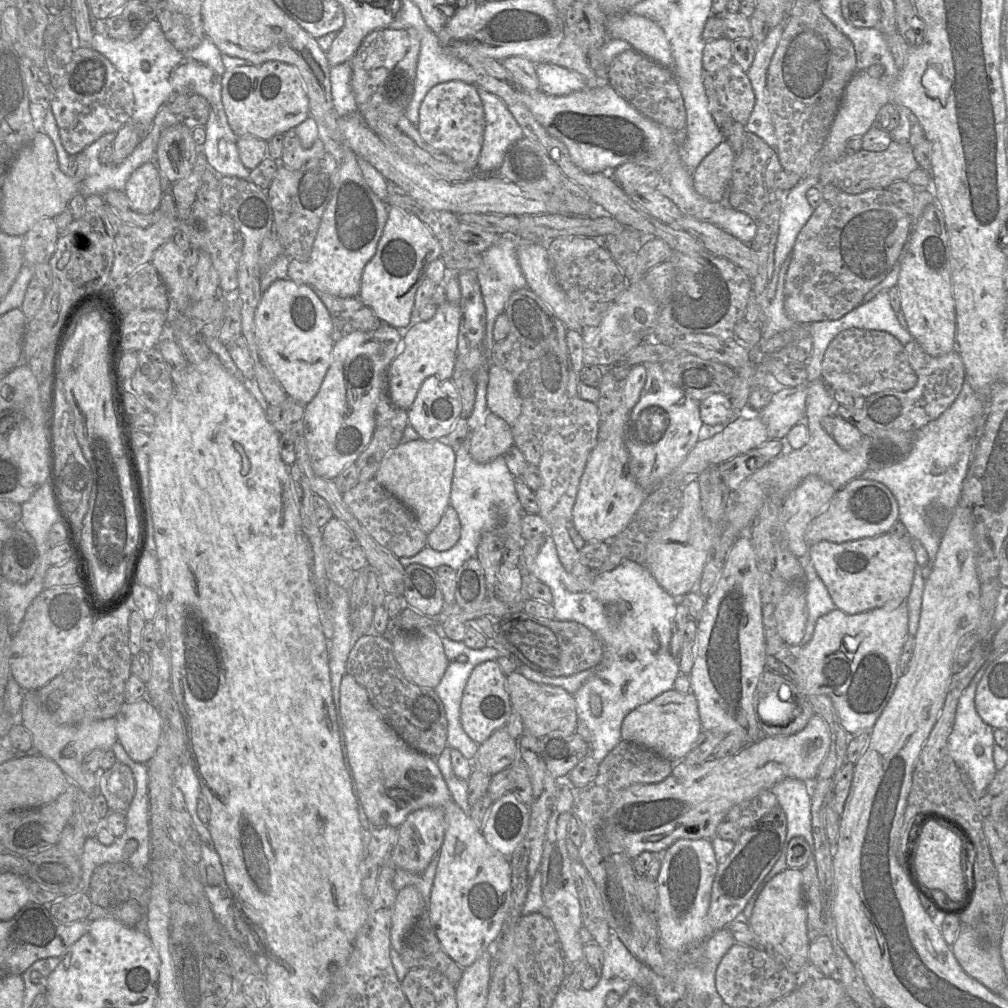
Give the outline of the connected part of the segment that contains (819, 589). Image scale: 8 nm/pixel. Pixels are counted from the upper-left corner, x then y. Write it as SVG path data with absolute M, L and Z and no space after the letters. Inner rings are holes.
M807 556L798 559L804 570L807 605L807 622L801 640L801 646L803 646L810 641L818 618L836 607L826 586L817 575L813 565L807 560Z

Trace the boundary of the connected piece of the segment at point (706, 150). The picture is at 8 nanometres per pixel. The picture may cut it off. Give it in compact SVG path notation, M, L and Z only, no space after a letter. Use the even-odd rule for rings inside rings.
M686 111L686 137L680 146L680 156L684 166L690 171L694 170L699 163L724 140L724 136L715 124L714 119L710 114L708 115L707 112L708 111L706 111L706 116L699 117L698 124L698 118L692 118L692 116L689 115L689 111Z

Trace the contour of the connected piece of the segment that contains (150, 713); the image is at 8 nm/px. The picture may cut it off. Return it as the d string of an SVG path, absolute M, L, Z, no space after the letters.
M148 699L125 702L115 719L117 742L133 761L147 764L162 735L162 719L157 707Z

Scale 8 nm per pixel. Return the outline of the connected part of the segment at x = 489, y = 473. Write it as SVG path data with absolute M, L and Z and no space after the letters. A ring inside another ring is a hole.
M469 436L455 453L450 506L456 510L460 519L460 538L447 551L436 551L427 546L412 557L398 558L404 567L410 564L421 564L435 570L442 565L447 565L458 570L464 562L476 557L478 544L485 532L498 532L503 535L506 549L516 549L524 545L522 518L525 512L516 493L516 478L509 471L504 456L498 456L483 464L474 461L469 453Z

